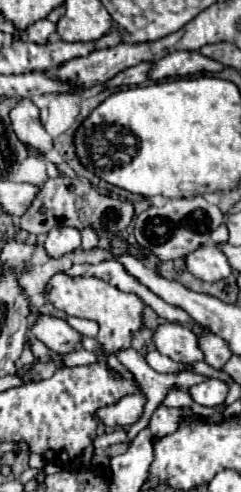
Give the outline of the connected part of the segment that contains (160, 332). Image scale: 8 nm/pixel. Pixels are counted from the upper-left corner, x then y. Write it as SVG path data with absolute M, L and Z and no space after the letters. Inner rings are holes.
M176 322L160 324L154 332L154 346L160 354L170 356L172 360L196 364L202 362L202 348L198 348L198 336Z

